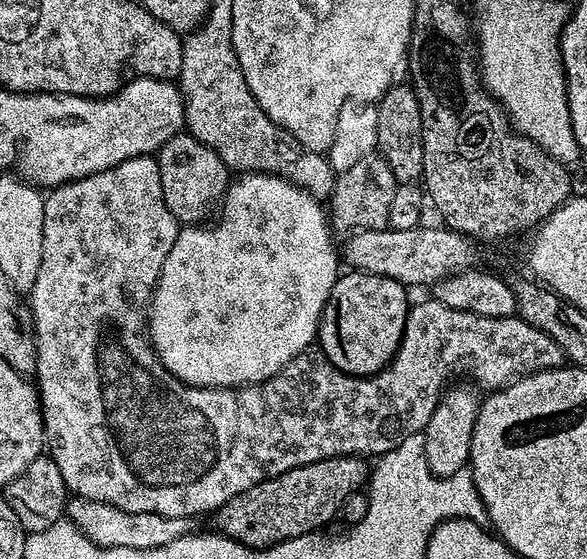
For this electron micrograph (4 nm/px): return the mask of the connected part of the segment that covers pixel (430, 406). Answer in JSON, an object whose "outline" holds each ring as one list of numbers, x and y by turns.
{"outline":[[152,155,136,156,135,158,127,158,123,162,119,162,115,166,111,166,102,172,96,172,90,176,84,176,78,180,72,180,66,184,58,184,45,196,45,205,43,206,43,262,39,266,39,278,35,278,35,286,27,293,27,303,33,311,33,334,37,337,37,367,35,369,35,383,39,389,41,398,41,415,45,418,45,438,47,441,48,455,55,462,55,466,59,466,59,474,63,474,63,482,66,489,73,496,82,496,83,498,91,498,95,502,107,502,111,506,119,506,119,510,127,510,128,512,154,512,155,514,163,514,164,516,183,516,186,518,198,518,204,512,209,514,216,513,218,508,228,502,231,498,235,498,239,494,243,494,247,490,251,490,251,486,255,486,261,480,266,480,269,476,278,476,287,470,291,470,295,466,307,466,311,462,319,462,326,460,332,456,361,456,368,454,370,457,380,457,381,453,389,452,395,446,399,446,399,442,403,442,403,438,407,438,416,432,424,433,425,427,429,424,431,414,435,414,437,404,442,400,443,393,446,391,447,385,450,383,449,376,453,376,456,372,466,372,471,379,477,380,476,387,484,390,496,390,504,388,506,384,512,384,514,380,518,380,520,376,527,376,530,372,542,372,544,368,560,368,566,363,563,350,559,346,559,342,555,342,555,338,551,338,547,334,543,334,543,330,539,330,535,326,531,326,528,322,521,319,520,315,504,316,503,318,483,318,479,314,471,314,467,310,455,310,451,306,447,306,443,302,432,298,421,300,410,307,407,314,407,322,405,323,405,333,401,339,401,345,397,347,397,353,393,355,393,360,382,372,377,372,374,376,348,376,345,372,340,372,337,367,325,357,324,352,320,350,306,350,300,352,293,361,287,366,283,366,283,370,279,370,271,378,267,378,262,384,247,384,240,388,194,388,191,384,184,384,179,378,175,378,175,374,171,374,167,370,167,366,163,366,163,362,157,356,157,352,153,345,149,342,147,332,147,305,153,299,153,289,157,286,157,279,161,273,163,266,163,258,167,258,167,254,171,250,171,246,175,246,175,238,179,231,177,219,171,214,171,210,167,210,167,202,163,202,163,182,159,174,159,166,156,159]]}

